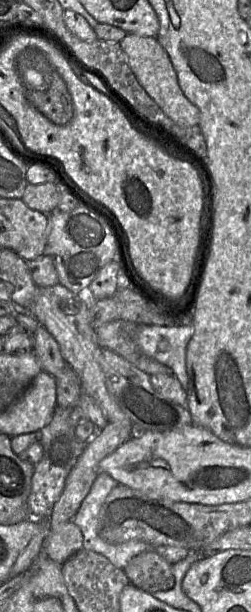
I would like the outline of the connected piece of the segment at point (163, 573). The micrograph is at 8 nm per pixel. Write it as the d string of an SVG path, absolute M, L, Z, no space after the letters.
M143 552L133 557L123 569L129 582L146 593L168 591L175 585L172 564L156 552Z

